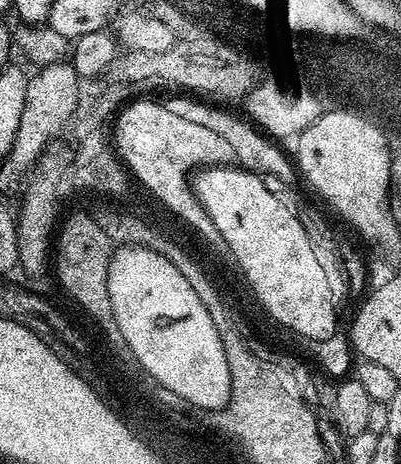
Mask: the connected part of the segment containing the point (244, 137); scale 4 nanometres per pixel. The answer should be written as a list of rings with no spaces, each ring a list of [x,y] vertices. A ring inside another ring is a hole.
[[[183,94],[170,95],[171,98],[165,98],[162,103],[165,109],[171,111],[173,115],[177,115],[180,119],[186,119],[190,123],[198,123],[199,126],[206,127],[207,130],[213,131],[227,146],[232,147],[232,154],[234,159],[248,169],[256,172],[258,175],[273,175],[285,182],[292,183],[294,181],[293,172],[295,176],[295,168],[292,161],[285,156],[284,152],[271,141],[267,140],[250,121],[244,117],[239,118],[237,115],[193,100],[191,96]]]

